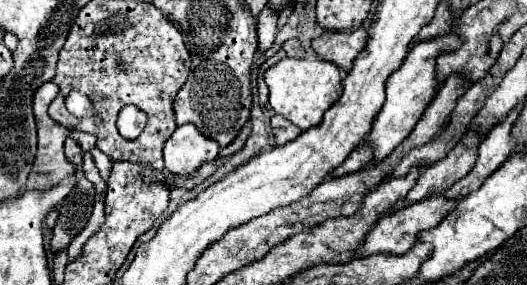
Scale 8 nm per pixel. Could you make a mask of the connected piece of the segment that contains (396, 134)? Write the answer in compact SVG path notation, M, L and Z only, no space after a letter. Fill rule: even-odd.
M448 32L444 36L436 36L430 40L422 40L416 42L412 46L412 50L408 52L404 64L388 78L386 84L386 102L380 110L380 114L376 116L370 134L364 138L366 144L374 146L374 164L384 160L398 144L402 144L402 140L412 132L412 128L416 126L416 122L422 118L426 106L432 102L432 98L436 96L440 84L438 84L438 76L436 76L436 58L440 54L446 52L454 52L462 46L462 38L458 38L456 32Z

